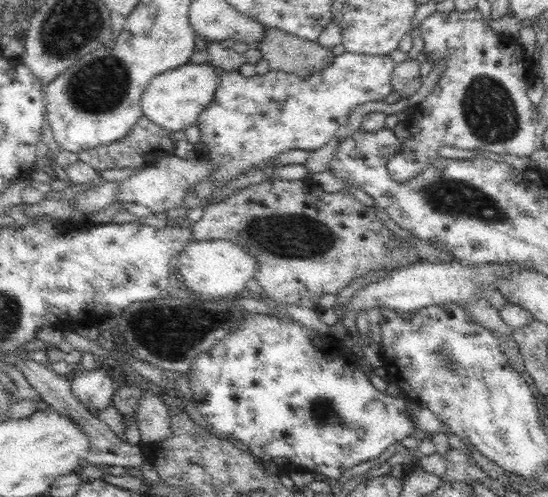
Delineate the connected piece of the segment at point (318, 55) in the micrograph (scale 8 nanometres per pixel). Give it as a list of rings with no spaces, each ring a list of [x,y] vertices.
[[[266,27],[265,36],[256,44],[256,48],[269,63],[270,69],[295,73],[301,78],[323,70],[336,57],[331,48],[323,47],[317,41],[305,40],[273,27]]]

